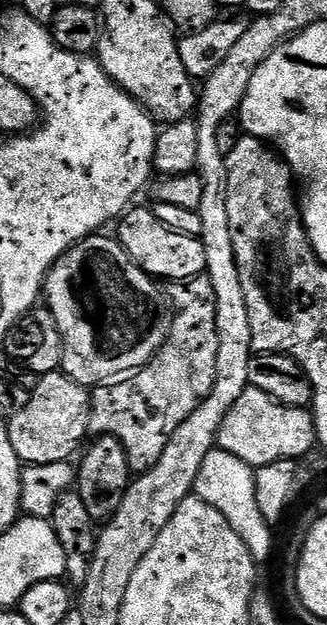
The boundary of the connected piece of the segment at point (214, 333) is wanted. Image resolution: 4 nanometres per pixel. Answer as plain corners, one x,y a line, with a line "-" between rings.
211,297
196,298
173,313
168,339
148,365
123,380
101,384
91,391
92,415
88,421
91,433
116,438
128,453
128,466
133,475
144,474
162,456
178,424
202,404
210,392
218,364
218,328
216,303

